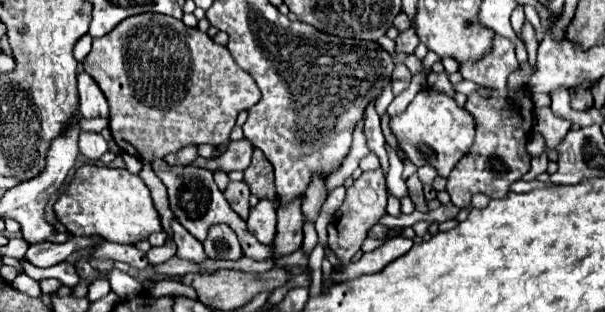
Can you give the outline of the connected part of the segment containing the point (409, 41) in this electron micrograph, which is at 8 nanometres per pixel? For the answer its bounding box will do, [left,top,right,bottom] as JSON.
[396,28,420,54]

